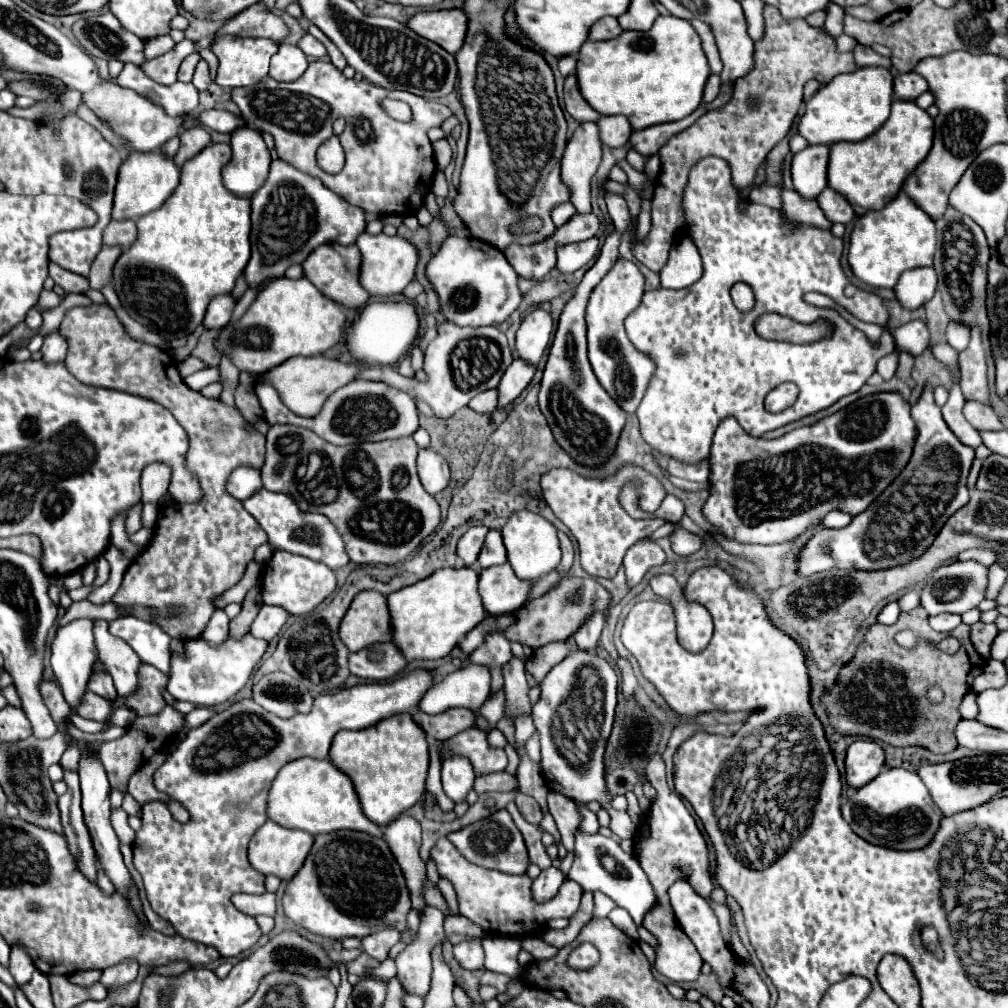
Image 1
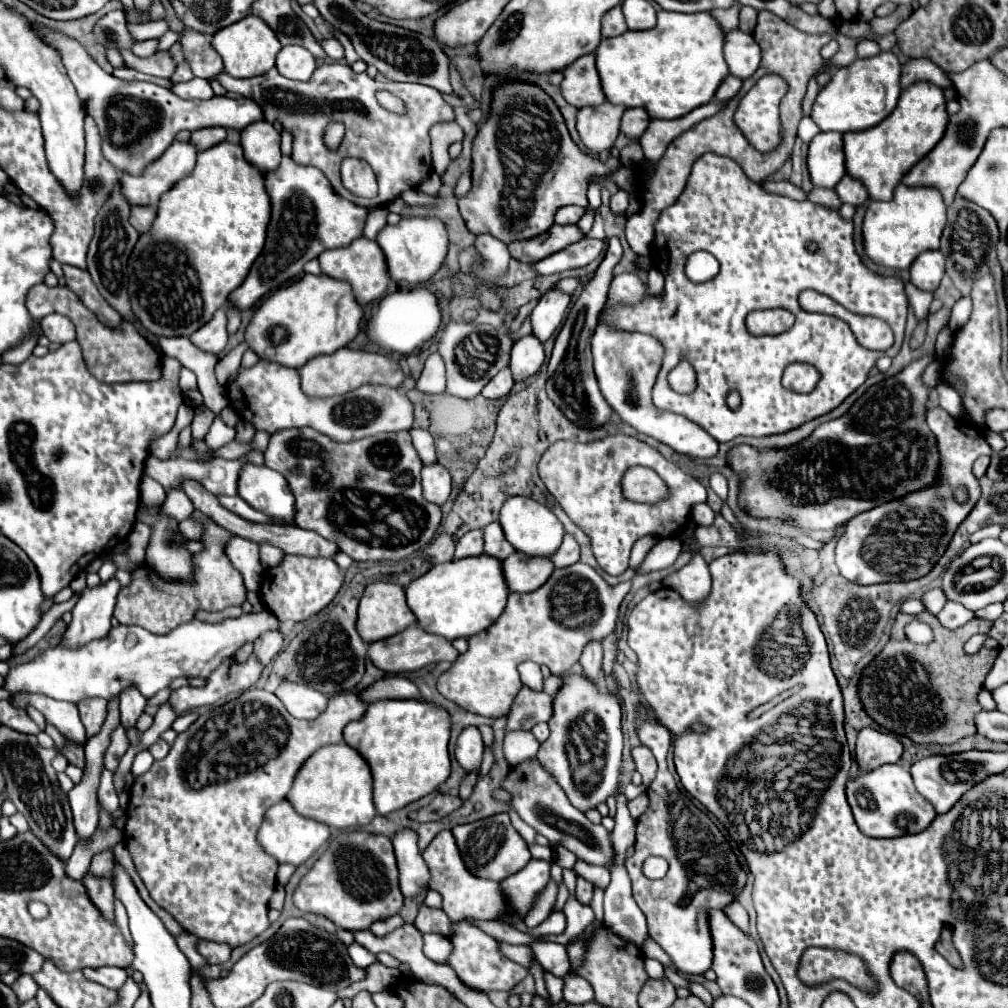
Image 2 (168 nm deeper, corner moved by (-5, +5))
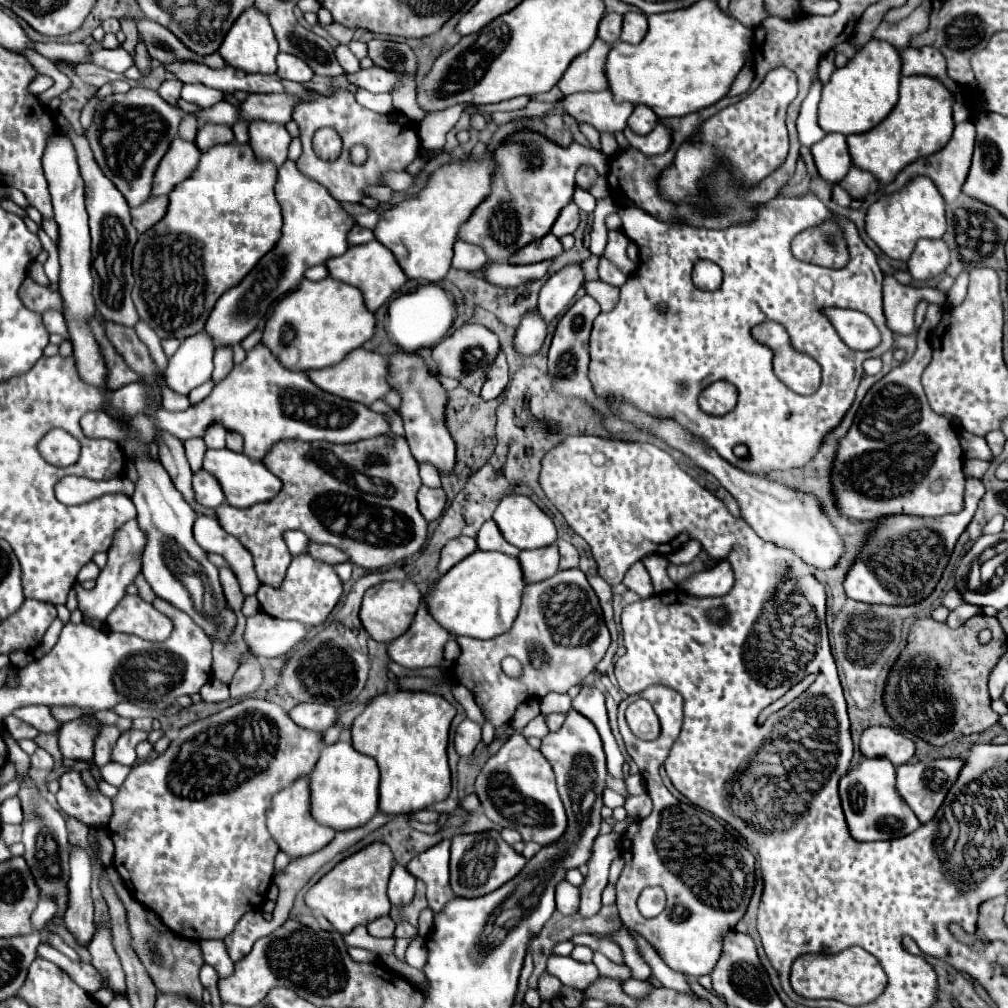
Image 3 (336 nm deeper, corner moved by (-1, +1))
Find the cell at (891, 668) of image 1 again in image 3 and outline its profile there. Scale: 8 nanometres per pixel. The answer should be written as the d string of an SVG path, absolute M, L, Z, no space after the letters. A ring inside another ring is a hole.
M977 615L957 629L949 629L945 623L937 623L929 617L915 619L909 629L907 645L891 667L885 683L885 711L899 727L935 747L985 731L999 719L999 715L989 707L987 677L1005 653L1005 647L1007 637L995 617ZM983 629L993 633L989 643L981 643L977 639Z

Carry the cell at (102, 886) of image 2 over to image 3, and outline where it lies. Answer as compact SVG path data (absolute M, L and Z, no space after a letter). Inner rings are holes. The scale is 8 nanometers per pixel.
M105 923L97 925L97 931L89 943L93 967L105 977L105 987L113 987L117 993L125 991L125 973L121 961L113 949L113 933Z

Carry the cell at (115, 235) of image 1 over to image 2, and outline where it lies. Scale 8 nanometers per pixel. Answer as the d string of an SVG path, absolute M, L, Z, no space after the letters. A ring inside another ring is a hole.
M131 207L131 225L139 231L145 233L153 225L153 219L157 217L157 207Z

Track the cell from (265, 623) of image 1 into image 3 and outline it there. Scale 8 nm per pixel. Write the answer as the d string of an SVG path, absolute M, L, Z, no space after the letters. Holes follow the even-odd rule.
M247 655L245 663L241 663L233 681L229 683L231 697L241 699L245 695L251 695L253 691L257 691L261 681L263 681L263 663L261 663L261 659L257 655Z

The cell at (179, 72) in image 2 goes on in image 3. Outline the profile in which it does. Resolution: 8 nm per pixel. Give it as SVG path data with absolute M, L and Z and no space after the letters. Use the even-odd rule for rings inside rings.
M167 79L167 81L163 81L163 85L159 87L159 95L161 95L165 101L177 105L181 87L183 87L183 83L181 83L179 79Z

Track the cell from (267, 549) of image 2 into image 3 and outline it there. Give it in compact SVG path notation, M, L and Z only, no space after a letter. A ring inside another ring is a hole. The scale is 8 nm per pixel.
M389 433L349 445L283 439L271 447L263 465L283 481L277 499L257 503L249 509L221 505L217 507L217 517L221 527L237 537L253 555L255 571L265 585L277 587L291 563L292 556L281 537L287 529L299 529L315 543L341 549L349 555L351 563L369 571L393 565L395 561L417 553L427 541L427 521L419 513L415 499L421 487L419 463L413 459L405 437ZM335 457L347 459L343 463L335 461ZM355 471L387 483L385 495L361 493L353 481Z

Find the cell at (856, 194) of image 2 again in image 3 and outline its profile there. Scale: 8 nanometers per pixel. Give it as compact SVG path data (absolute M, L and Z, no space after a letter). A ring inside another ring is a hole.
M851 167L849 173L845 175L845 179L841 179L839 185L845 187L845 191L851 195L851 199L865 199L869 193L879 191L877 179L871 173L861 171L857 167Z

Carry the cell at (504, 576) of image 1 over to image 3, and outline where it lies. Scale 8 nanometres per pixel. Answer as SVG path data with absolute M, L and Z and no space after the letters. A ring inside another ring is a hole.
M551 545L545 549L535 549L535 551L521 551L519 563L521 563L521 571L523 571L523 581L527 585L549 579L551 575L555 575L559 571L557 545Z

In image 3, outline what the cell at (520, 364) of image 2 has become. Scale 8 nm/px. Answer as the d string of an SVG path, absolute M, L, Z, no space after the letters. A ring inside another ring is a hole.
M537 309L529 311L529 315L525 315L515 331L515 339L513 339L513 347L519 355L523 357L533 357L535 353L539 353L543 341L545 341L545 323L541 323L541 317L537 315Z

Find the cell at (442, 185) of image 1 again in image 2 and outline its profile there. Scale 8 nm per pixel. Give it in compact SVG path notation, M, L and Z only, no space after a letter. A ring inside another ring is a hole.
M503 81L501 87L495 89L491 117L481 125L475 141L473 141L473 187L471 191L459 199L461 217L467 223L467 229L473 235L489 233L503 243L511 243L517 239L531 239L535 235L545 233L553 225L555 211L565 205L581 205L587 207L587 179L591 175L611 175L621 167L621 161L609 157L601 161L583 153L569 137L565 127L565 119L559 113L555 101L539 87L527 83ZM549 159L555 159L555 169L549 169ZM551 177L551 183L549 183Z

